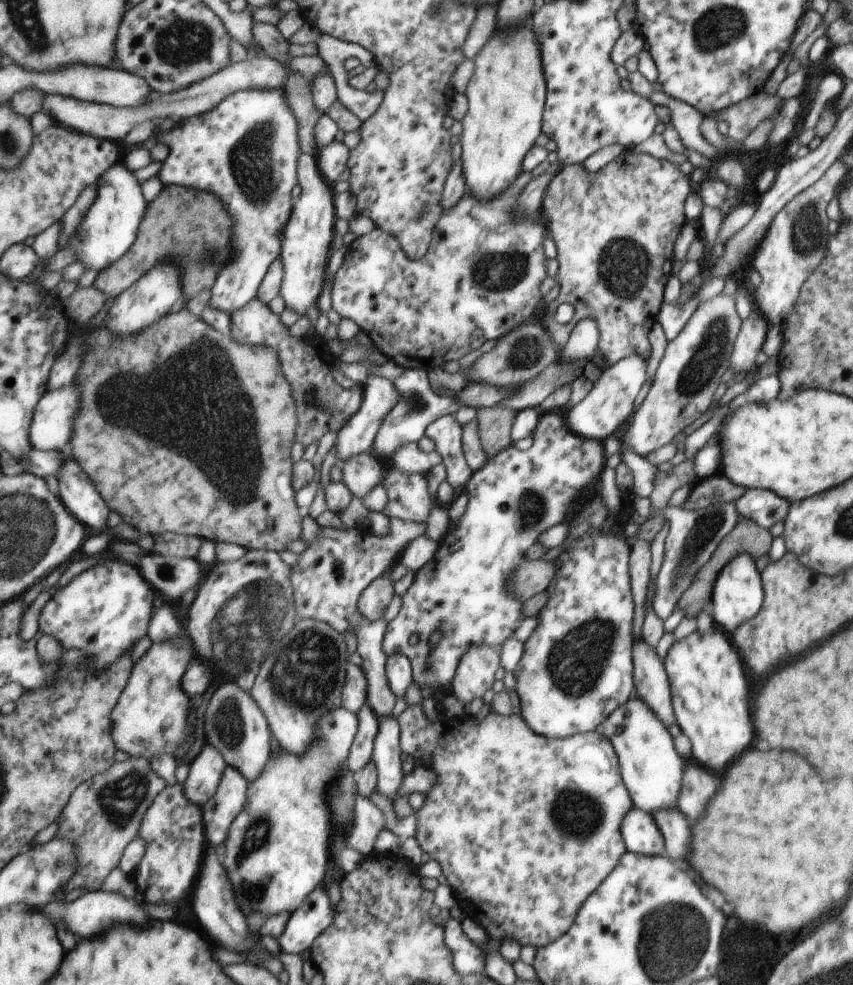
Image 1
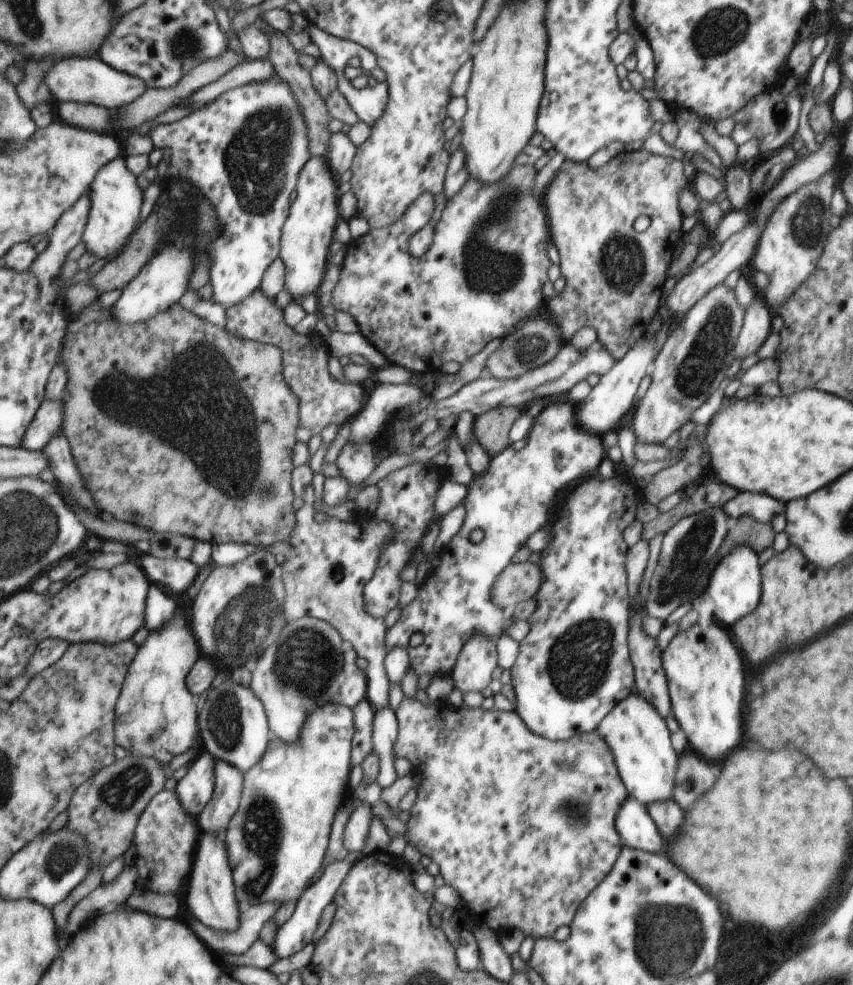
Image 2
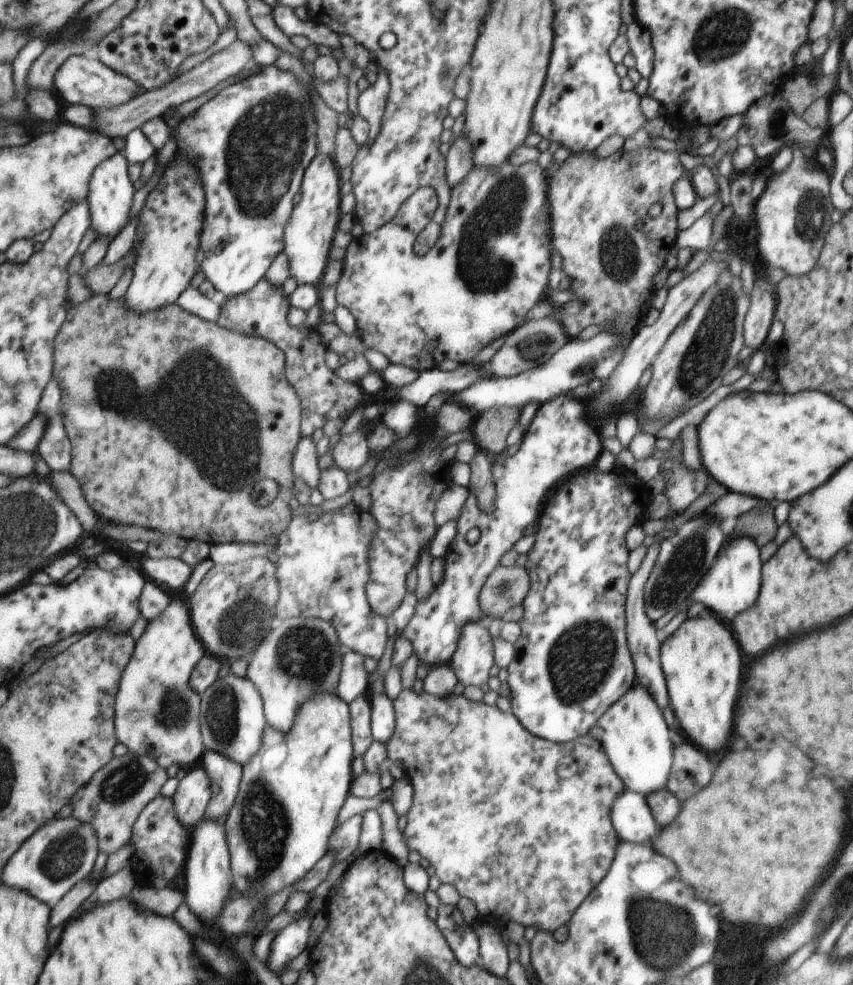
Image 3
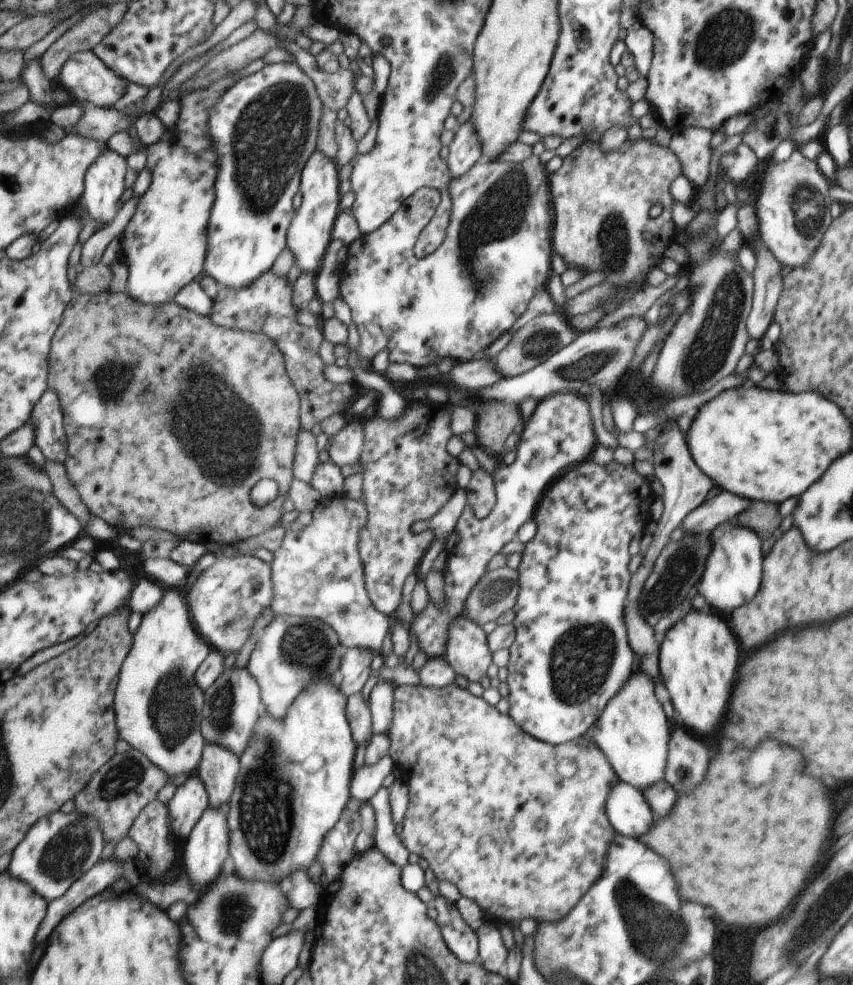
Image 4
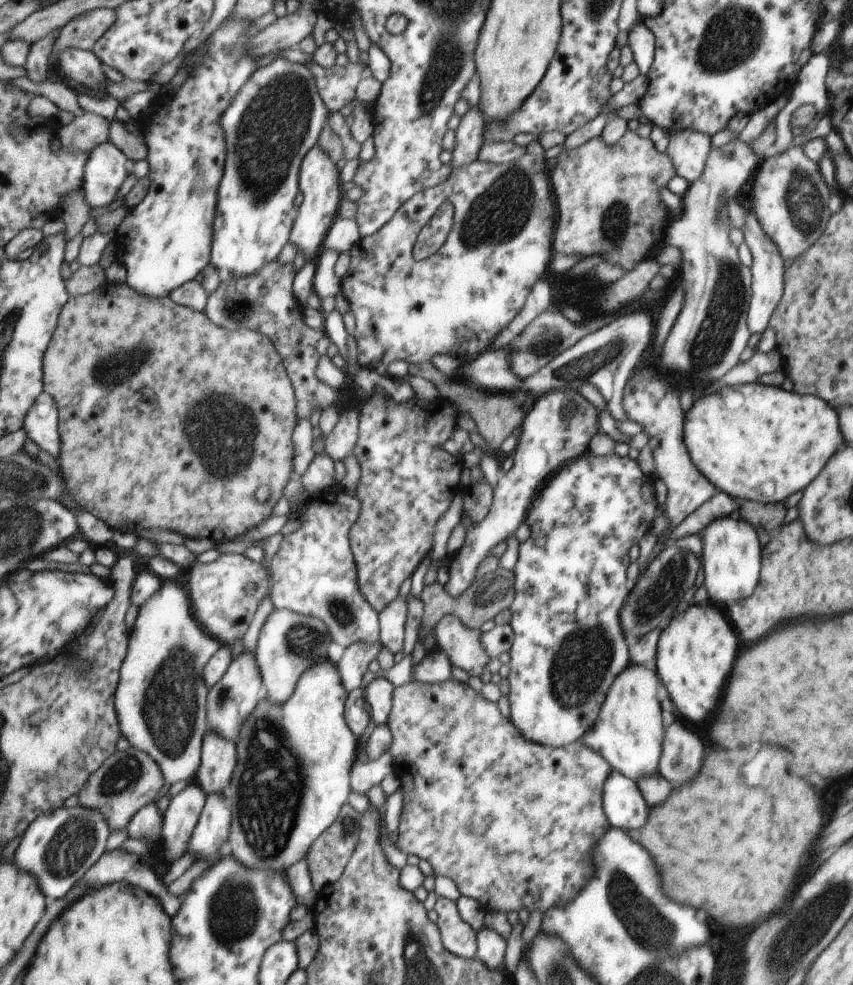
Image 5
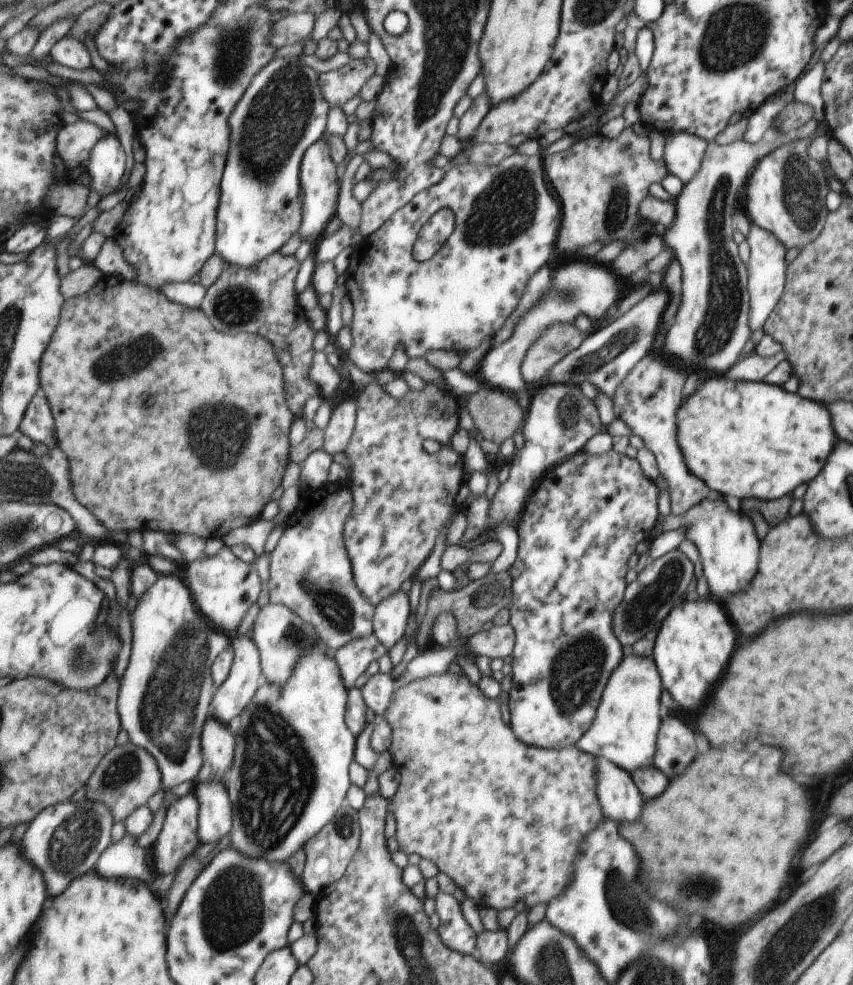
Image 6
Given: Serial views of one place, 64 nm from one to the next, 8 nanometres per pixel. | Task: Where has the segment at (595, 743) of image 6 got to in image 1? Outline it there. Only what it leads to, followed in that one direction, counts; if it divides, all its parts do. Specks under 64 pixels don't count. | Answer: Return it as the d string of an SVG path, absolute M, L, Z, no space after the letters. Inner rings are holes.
M637 697L610 712L604 720L602 734L611 740L612 748L615 748L616 756L619 756L624 784L630 789L638 808L650 815L658 810L678 808L684 764L674 750L672 736L668 734L663 721L648 708L646 702Z

